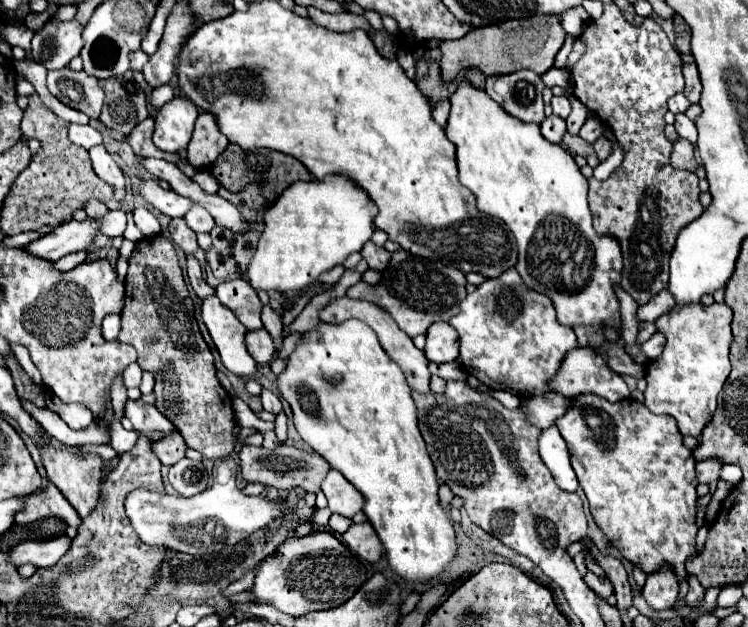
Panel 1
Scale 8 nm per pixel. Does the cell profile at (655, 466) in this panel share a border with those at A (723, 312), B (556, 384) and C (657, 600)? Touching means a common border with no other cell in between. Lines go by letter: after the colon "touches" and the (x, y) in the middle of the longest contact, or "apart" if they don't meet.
A: touches (664, 414)
B: touches (600, 397)
C: touches (669, 566)

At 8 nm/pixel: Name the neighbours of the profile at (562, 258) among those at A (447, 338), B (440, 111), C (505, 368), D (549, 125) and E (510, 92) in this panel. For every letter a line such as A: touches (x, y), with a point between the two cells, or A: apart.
A: apart
B: touches (448, 114)
C: touches (544, 295)
D: touches (546, 139)
E: touches (506, 112)

